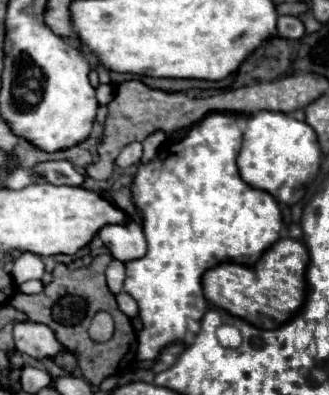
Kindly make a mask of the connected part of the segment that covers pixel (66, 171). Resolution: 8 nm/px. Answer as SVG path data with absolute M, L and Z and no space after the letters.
M46 161L38 163L34 167L38 177L46 179L52 185L72 185L72 187L82 187L86 181L86 175L78 173L68 161Z

